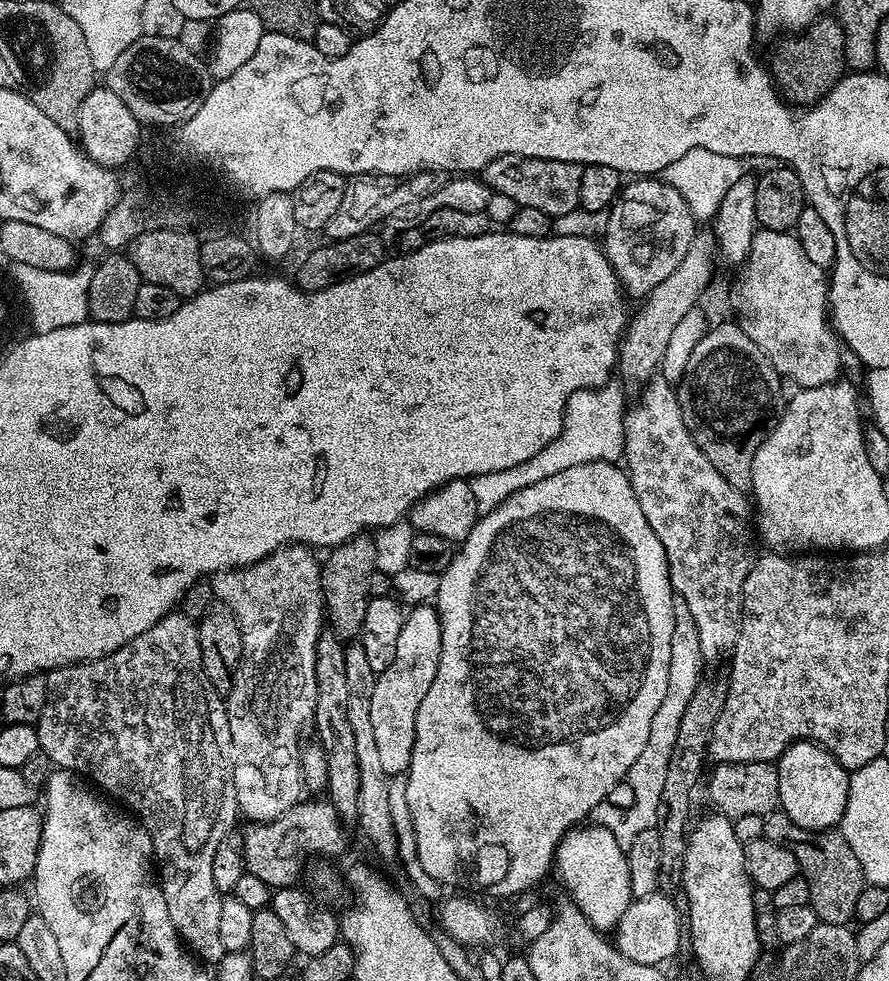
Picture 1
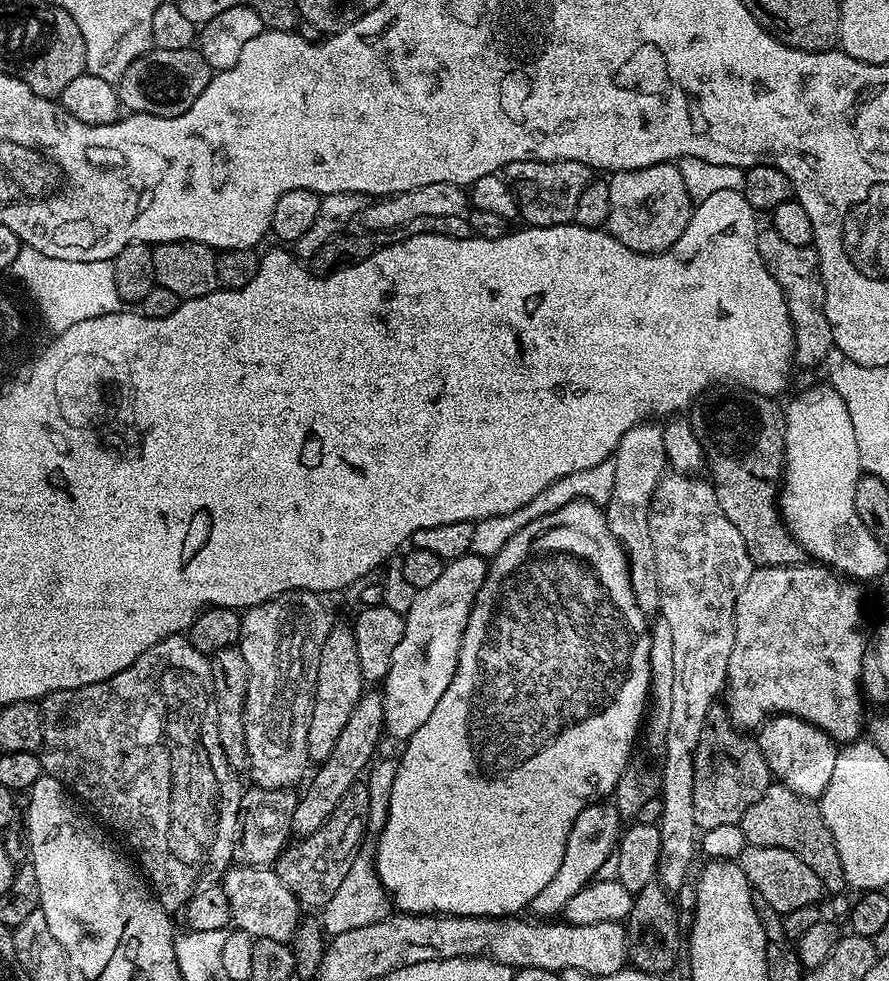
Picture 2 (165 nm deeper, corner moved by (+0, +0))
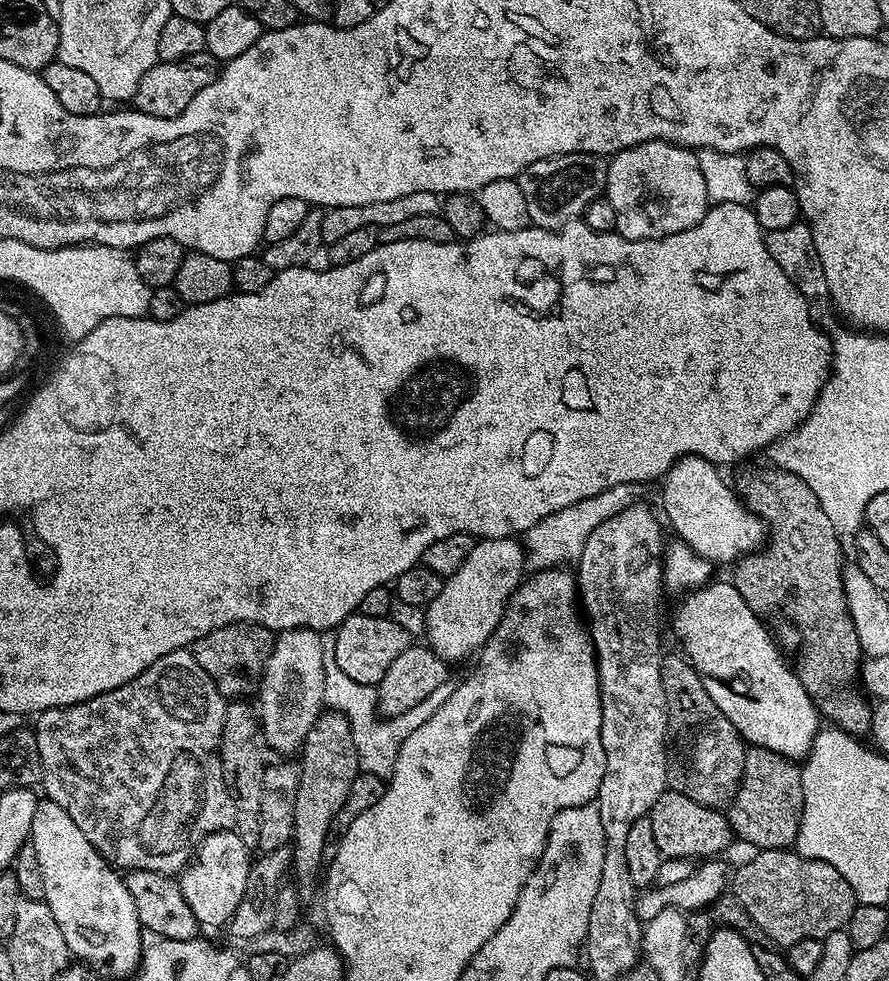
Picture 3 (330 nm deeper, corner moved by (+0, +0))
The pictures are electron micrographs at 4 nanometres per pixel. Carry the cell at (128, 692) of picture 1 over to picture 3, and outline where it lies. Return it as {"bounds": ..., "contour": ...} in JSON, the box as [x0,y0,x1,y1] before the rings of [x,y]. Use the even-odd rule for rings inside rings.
{"bounds":[34,648,236,874],"contour":[[[176,648],[170,654],[162,654],[158,662],[146,666],[138,678],[110,690],[106,694],[98,694],[81,704],[66,706],[65,708],[51,708],[39,713],[35,717],[34,731],[38,742],[38,754],[42,758],[43,795],[49,800],[58,802],[70,818],[78,825],[78,830],[86,834],[89,842],[100,851],[101,856],[109,864],[120,870],[136,869],[138,871],[158,871],[167,874],[176,874],[188,867],[196,848],[210,834],[231,829],[236,822],[236,802],[224,784],[224,775],[220,765],[220,735],[224,725],[224,709],[226,698],[214,686],[210,674],[198,666],[191,651]]]}

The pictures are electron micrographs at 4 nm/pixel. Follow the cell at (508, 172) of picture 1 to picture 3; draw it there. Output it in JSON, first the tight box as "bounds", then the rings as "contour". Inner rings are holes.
{"bounds":[518,152,608,230],"contour":[[[589,152],[551,156],[548,160],[539,160],[526,166],[518,179],[526,198],[526,210],[530,210],[532,224],[537,228],[555,230],[583,217],[586,206],[605,195],[608,186],[608,160]]]}

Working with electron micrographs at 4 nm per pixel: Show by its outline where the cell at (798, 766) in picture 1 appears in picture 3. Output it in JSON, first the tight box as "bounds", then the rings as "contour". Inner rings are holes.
{"bounds":[672,580,822,761],"contour":[[[718,580],[692,589],[681,599],[684,601],[672,616],[672,628],[684,647],[683,655],[700,675],[702,686],[706,686],[706,694],[714,698],[714,706],[718,706],[718,710],[730,718],[734,730],[738,730],[749,745],[774,750],[774,754],[782,754],[787,760],[803,761],[822,727],[822,713],[811,694],[802,686],[793,665],[789,661],[787,664],[783,654],[776,649],[771,634],[764,629],[765,621],[756,616],[750,606],[746,606],[746,598],[738,594],[731,582]]]}

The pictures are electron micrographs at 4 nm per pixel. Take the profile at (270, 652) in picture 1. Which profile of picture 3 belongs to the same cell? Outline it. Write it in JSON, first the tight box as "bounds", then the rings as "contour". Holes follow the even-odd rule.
{"bounds":[258,628,324,753],"contour":[[[295,628],[279,633],[275,637],[272,653],[264,663],[264,674],[260,678],[258,697],[258,724],[262,729],[262,740],[276,752],[299,753],[304,747],[306,734],[310,734],[310,726],[314,726],[320,717],[324,704],[324,667],[322,666],[322,646],[324,641],[321,633],[310,628]]]}

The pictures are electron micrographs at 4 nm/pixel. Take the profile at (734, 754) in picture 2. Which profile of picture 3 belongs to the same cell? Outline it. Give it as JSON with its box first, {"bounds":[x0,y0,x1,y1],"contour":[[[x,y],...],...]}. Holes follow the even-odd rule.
{"bounds":[660,655,746,809],"contour":[[[665,655],[660,662],[668,703],[668,788],[694,798],[694,802],[707,808],[723,809],[731,804],[740,785],[746,744],[730,718],[714,706],[714,698],[706,694],[700,675],[687,659],[677,656]]]}

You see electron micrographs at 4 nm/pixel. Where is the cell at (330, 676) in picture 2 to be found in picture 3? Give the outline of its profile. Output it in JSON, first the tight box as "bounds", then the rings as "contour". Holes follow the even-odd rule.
{"bounds":[291,711,361,898],"contour":[[[321,711],[314,726],[310,726],[310,734],[306,734],[298,763],[300,781],[298,798],[294,798],[294,826],[291,839],[294,847],[291,871],[294,876],[296,872],[294,884],[299,895],[306,898],[315,888],[317,891],[318,879],[326,862],[324,847],[328,844],[328,831],[333,831],[336,816],[342,810],[356,777],[361,773],[358,750],[354,746],[354,734],[346,717],[340,712]]]}

